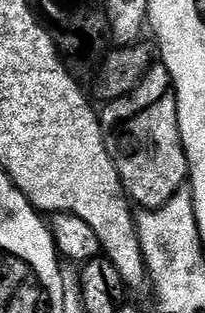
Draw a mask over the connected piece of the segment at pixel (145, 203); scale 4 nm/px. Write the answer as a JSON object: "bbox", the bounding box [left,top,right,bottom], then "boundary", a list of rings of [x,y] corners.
{"bbox":[103,85,189,210],"boundary":[[[165,85],[165,93],[161,93],[153,105],[137,109],[137,113],[133,113],[133,117],[125,117],[125,121],[113,121],[113,127],[119,129],[117,133],[103,133],[104,145],[130,200],[142,210],[165,205],[186,184],[189,173],[189,160],[179,131],[174,85]]]}

